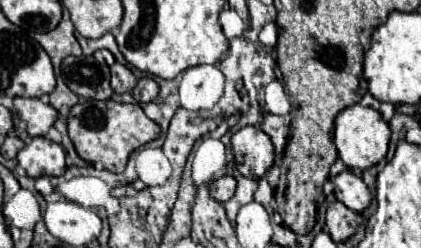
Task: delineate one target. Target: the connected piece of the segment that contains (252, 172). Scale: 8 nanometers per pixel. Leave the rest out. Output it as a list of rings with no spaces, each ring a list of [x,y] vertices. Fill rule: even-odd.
[[[245,126],[231,138],[235,166],[245,178],[263,178],[273,166],[273,144],[269,136],[257,126]]]

